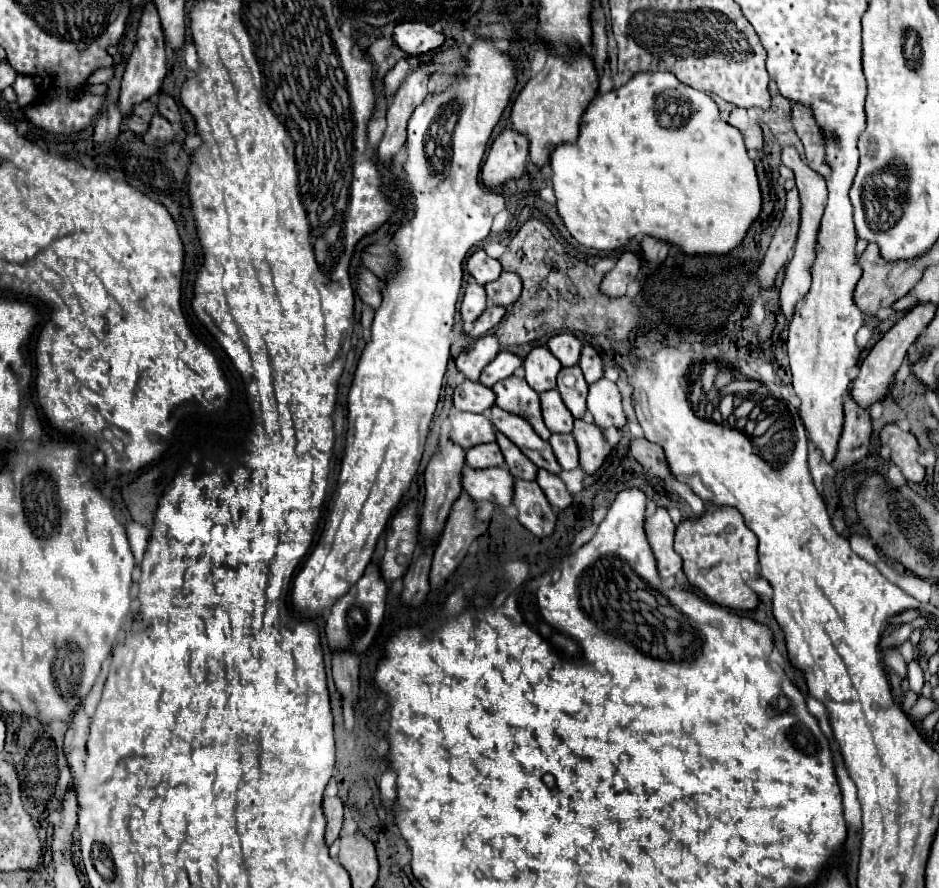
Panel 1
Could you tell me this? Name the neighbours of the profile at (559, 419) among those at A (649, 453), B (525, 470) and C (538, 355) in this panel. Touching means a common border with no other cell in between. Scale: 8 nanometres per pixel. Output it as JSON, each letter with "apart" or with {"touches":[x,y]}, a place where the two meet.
{"A":"apart","B":"apart","C":{"touches":[547,390]}}

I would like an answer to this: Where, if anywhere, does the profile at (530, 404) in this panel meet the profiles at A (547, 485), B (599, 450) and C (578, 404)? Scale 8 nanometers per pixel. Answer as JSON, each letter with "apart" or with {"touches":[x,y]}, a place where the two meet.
{"A":"apart","B":"apart","C":"apart"}

